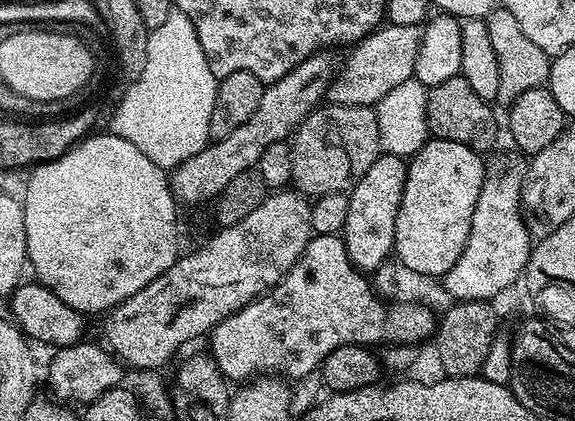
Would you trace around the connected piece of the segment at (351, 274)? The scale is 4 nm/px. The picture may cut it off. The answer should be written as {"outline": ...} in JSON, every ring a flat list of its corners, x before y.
{"outline":[[316,235,313,236,311,241,309,241,308,246,304,248,303,255,294,263,292,270,290,270,290,272,282,278,275,287,268,290,264,296,256,298,255,301,252,301,246,307,242,307,238,310,237,313,228,317,226,329,229,329,229,333,220,333,224,331,216,331,211,334,210,340,212,340,212,349,210,348,210,355,214,360,216,360,216,366,220,368,221,373,223,373,227,380,232,383,244,383,253,375,266,374,278,374,284,379,311,377,321,368,321,366,323,366,326,355,330,355,330,351,334,351,343,345,376,347,376,344,378,344,379,341,384,341,383,343,395,343,396,345,419,345,420,342,427,342,429,338,433,336,434,330,438,324,437,318,435,316,432,318,432,315,434,315,433,310,426,305,404,301,389,303,387,300,381,299,374,292,369,278,352,264,352,260,348,254,348,248,344,246,343,236]]}

